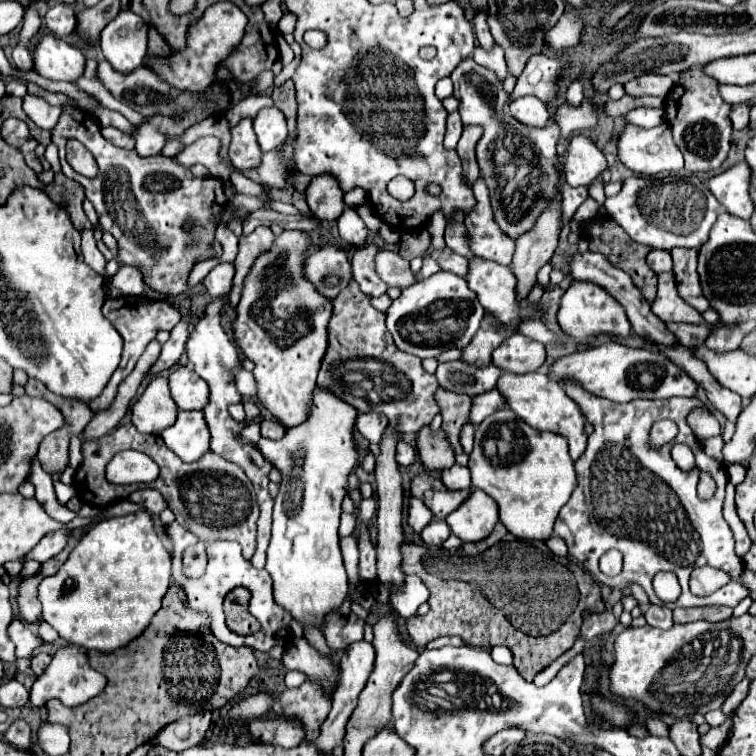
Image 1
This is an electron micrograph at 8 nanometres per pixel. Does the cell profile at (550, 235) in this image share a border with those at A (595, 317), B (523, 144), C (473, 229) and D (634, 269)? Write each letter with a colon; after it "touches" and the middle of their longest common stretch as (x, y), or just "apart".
A: apart
B: touches (540, 215)
C: touches (513, 253)
D: apart

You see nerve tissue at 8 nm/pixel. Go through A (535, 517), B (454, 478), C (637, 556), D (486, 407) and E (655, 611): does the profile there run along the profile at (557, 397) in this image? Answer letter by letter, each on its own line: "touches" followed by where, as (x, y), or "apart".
A: touches (543, 431)
B: apart
C: touches (574, 401)
D: touches (502, 396)
E: apart

